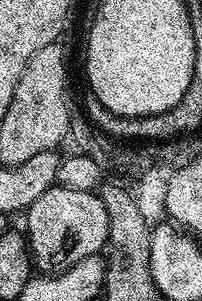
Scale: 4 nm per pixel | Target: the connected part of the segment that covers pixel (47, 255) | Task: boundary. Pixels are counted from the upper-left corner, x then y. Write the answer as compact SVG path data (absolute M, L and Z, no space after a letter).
M54 185L29 206L24 219L31 263L41 273L60 273L92 255L101 255L109 241L107 209L96 190L83 192Z

